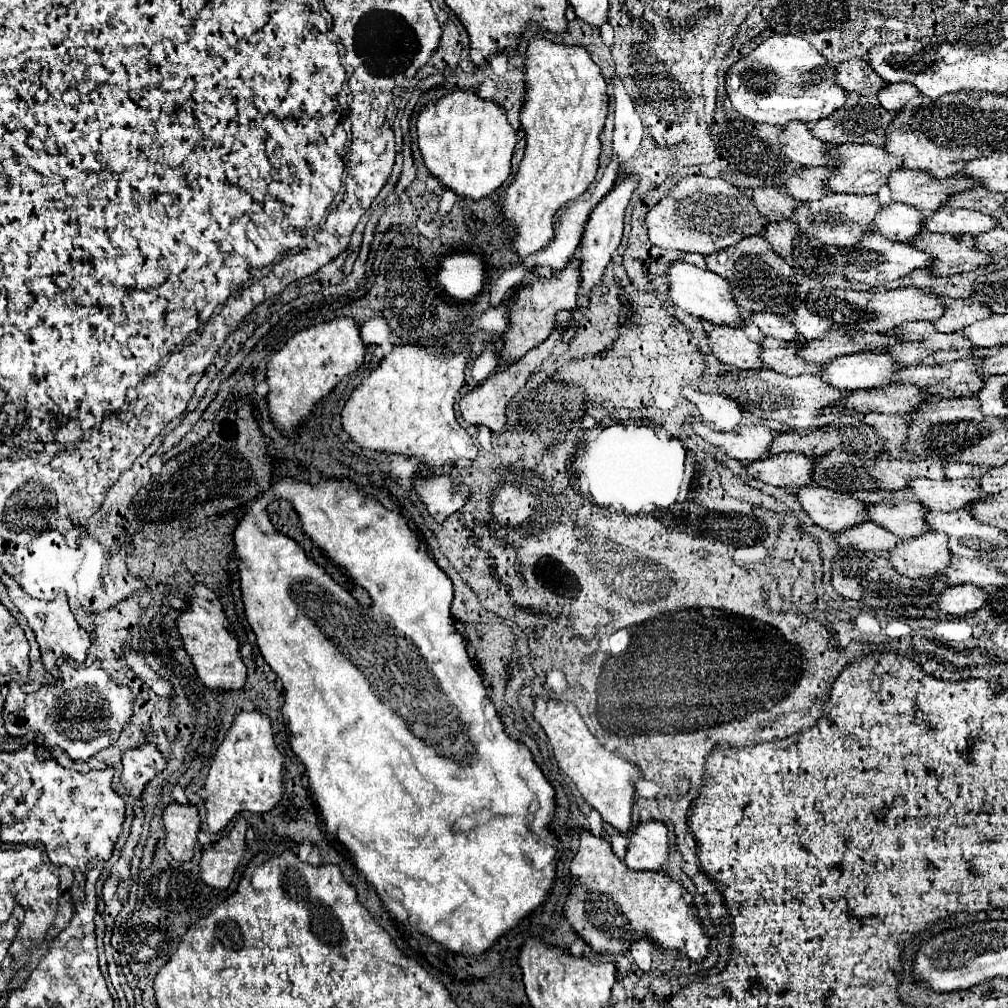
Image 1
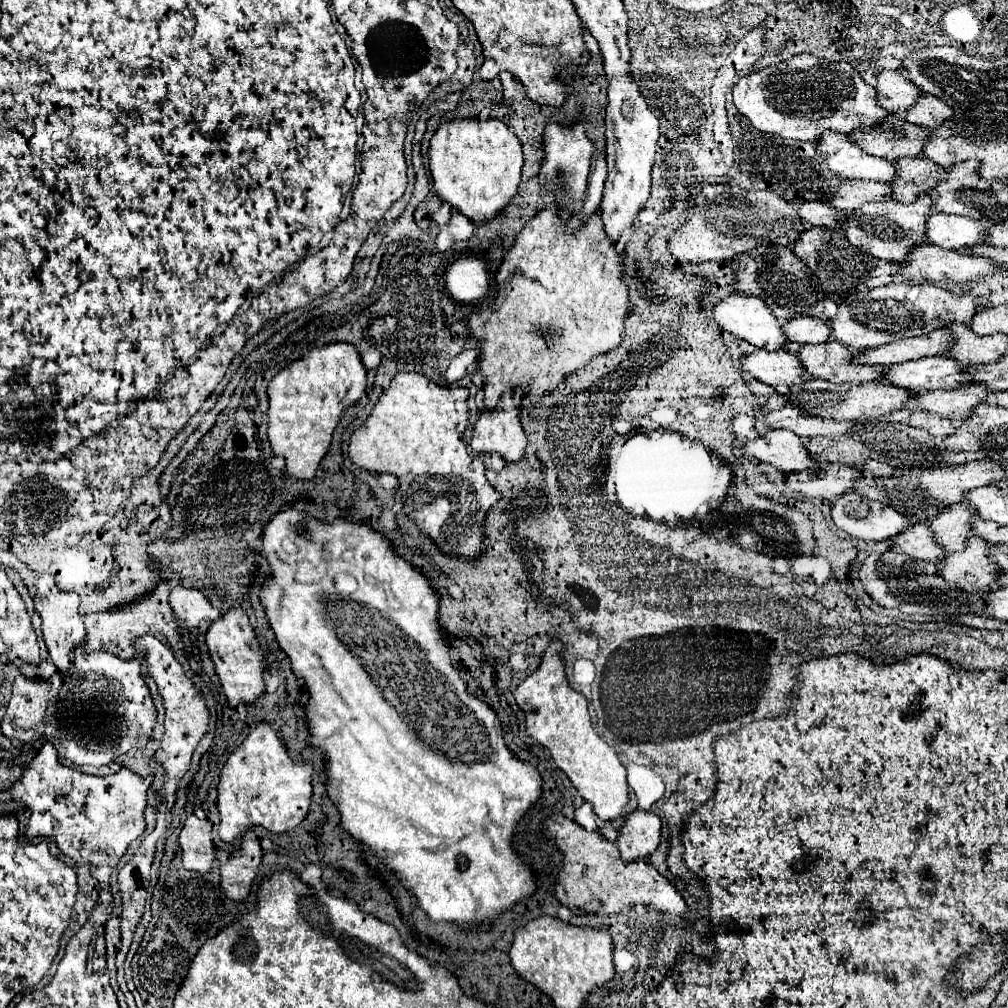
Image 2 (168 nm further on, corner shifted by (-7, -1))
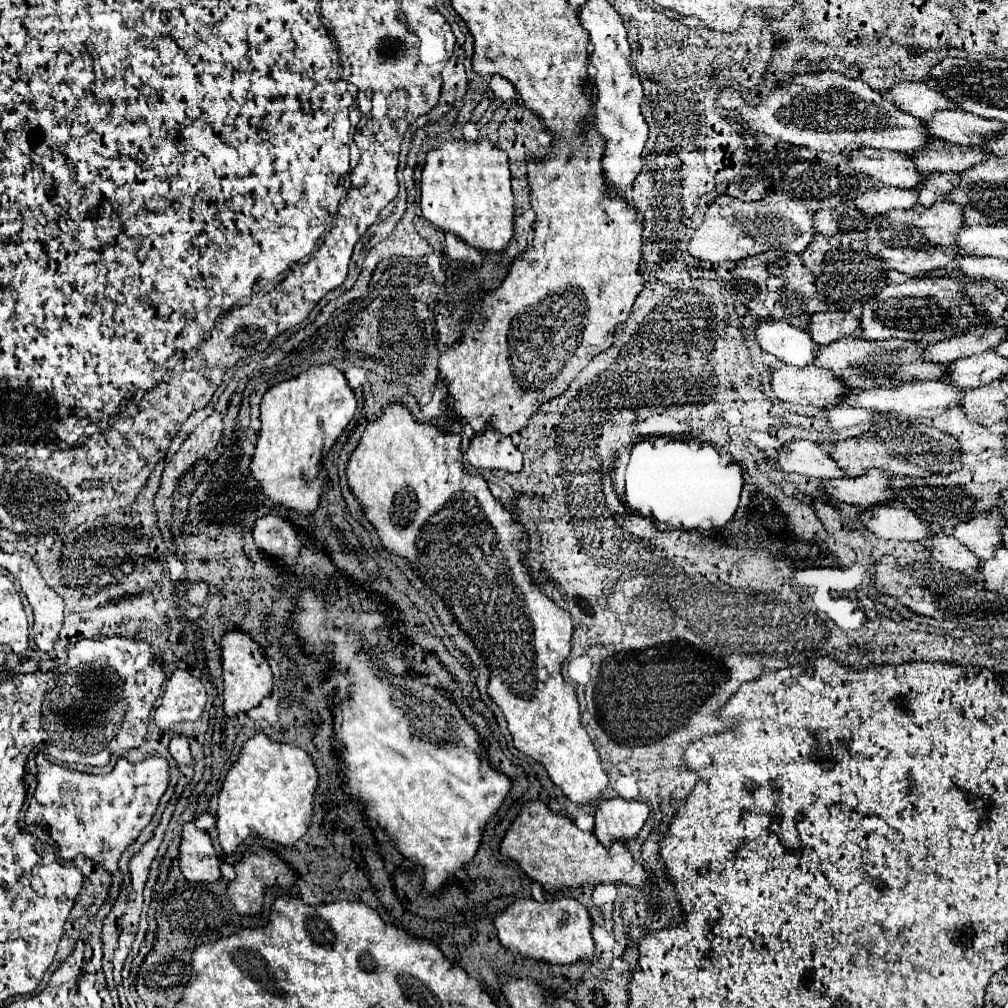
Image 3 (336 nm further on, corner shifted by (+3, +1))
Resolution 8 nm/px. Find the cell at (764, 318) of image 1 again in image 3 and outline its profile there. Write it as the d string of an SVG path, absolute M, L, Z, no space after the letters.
M818 312L812 316L808 332L814 338L814 342L826 346L826 344L836 342L844 336L858 334L860 318L850 316L846 312Z

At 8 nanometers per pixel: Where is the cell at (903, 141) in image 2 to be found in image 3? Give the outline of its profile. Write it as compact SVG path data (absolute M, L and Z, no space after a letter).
M930 140L926 144L926 150L918 150L918 154L912 156L914 162L918 162L918 170L922 174L934 174L934 172L964 172L980 162L988 160L986 150L982 148L964 148L954 146L944 140Z

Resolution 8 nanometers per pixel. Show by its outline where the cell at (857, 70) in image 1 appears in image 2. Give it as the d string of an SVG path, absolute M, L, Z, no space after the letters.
M882 70L876 80L878 104L888 112L904 112L920 96L920 90L896 70Z

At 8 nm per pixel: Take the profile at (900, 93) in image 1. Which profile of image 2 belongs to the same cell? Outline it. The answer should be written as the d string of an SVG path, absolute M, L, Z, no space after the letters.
M922 94L904 114L906 114L906 120L912 124L934 128L934 124L940 124L940 120L946 120L948 116L952 116L952 110L940 98L932 94Z

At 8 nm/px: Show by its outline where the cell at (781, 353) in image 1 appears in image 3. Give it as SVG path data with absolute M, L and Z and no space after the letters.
M842 338L832 342L830 346L820 346L818 364L834 374L838 374L850 388L854 390L870 390L870 388L886 388L886 386L902 386L920 380L942 380L948 374L946 364L924 360L924 348L916 342L908 340L862 340L862 338Z

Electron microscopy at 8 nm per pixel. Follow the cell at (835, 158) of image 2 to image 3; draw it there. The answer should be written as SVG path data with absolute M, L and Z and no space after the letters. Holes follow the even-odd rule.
M874 148L856 150L850 154L852 154L850 164L854 170L862 170L866 176L874 176L882 184L898 186L898 188L918 188L924 182L924 176L916 170L916 164L908 154L874 150ZM856 154L862 154L862 156L856 156Z

